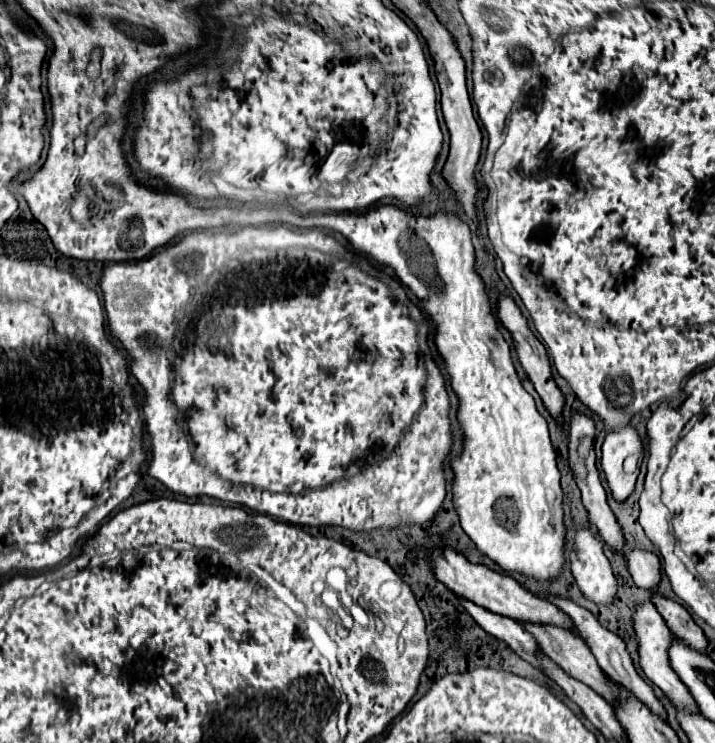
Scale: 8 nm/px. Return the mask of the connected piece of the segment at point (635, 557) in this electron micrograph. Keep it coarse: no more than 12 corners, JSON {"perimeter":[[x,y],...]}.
{"perimeter":[[631,549],[627,567],[637,587],[655,589],[661,581],[659,557]]}

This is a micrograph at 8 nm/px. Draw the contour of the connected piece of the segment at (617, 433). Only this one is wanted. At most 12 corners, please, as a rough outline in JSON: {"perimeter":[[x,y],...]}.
{"perimeter":[[633,425],[607,433],[601,467],[617,501],[635,489],[643,439]]}

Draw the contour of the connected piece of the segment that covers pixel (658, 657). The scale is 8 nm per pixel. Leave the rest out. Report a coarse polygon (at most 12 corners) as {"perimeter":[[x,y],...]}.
{"perimeter":[[653,601],[633,609],[639,669],[671,701],[697,709],[669,667],[671,631]]}

